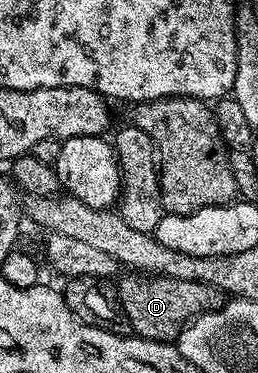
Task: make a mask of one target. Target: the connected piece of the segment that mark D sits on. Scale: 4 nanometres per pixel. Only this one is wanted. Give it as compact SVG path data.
M165 275L136 278L140 279L122 280L121 283L118 283L118 290L120 293L120 304L126 313L128 323L132 327L132 335L141 339L153 339L159 343L175 340L184 324L190 322L191 319L197 319L200 315L216 311L224 306L226 302L224 292L219 291L214 285L202 285L202 281L178 281Z

